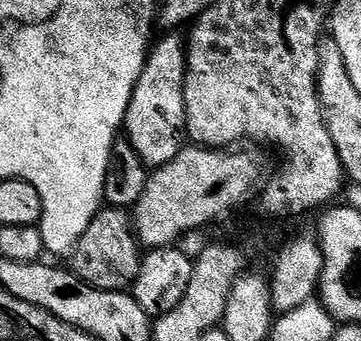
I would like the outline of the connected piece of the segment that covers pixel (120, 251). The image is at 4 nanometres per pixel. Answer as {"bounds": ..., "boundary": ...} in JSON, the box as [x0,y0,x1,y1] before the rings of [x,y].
{"bounds":[70,206,142,292],"boundary":[[[104,206],[94,218],[90,230],[86,230],[86,234],[82,234],[82,238],[76,243],[70,268],[89,288],[122,292],[131,289],[132,283],[138,278],[141,259],[142,245],[136,235],[133,213],[126,208]]]}

